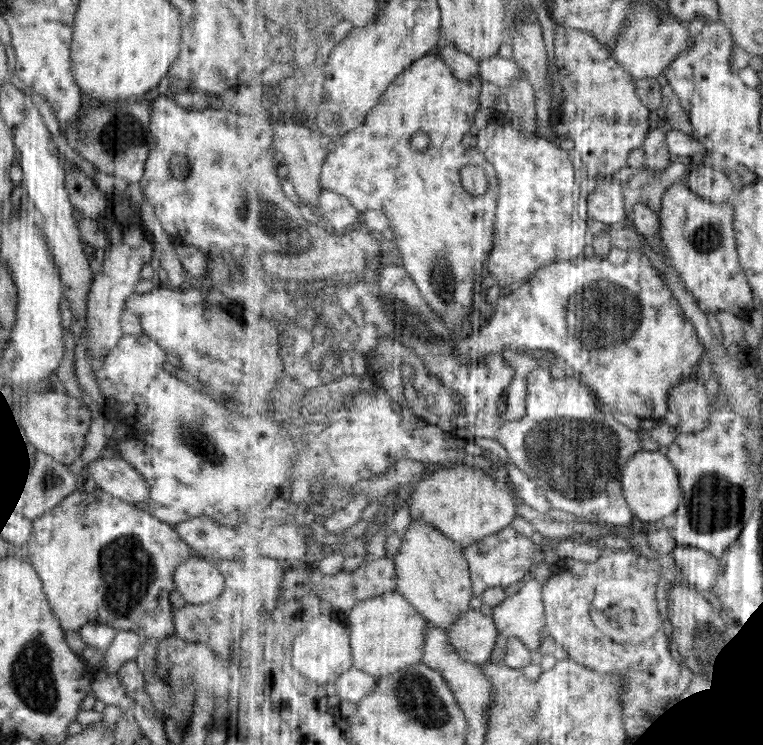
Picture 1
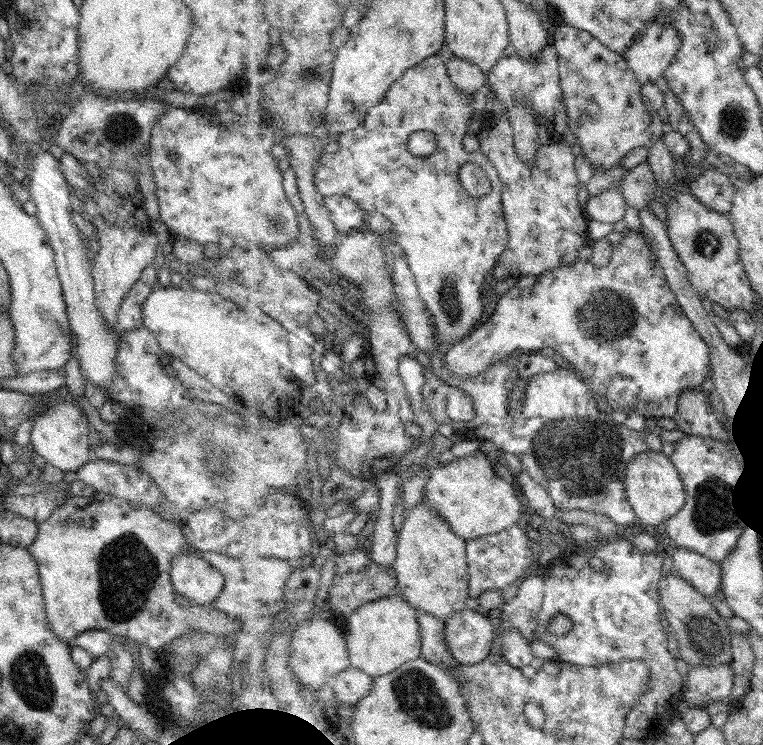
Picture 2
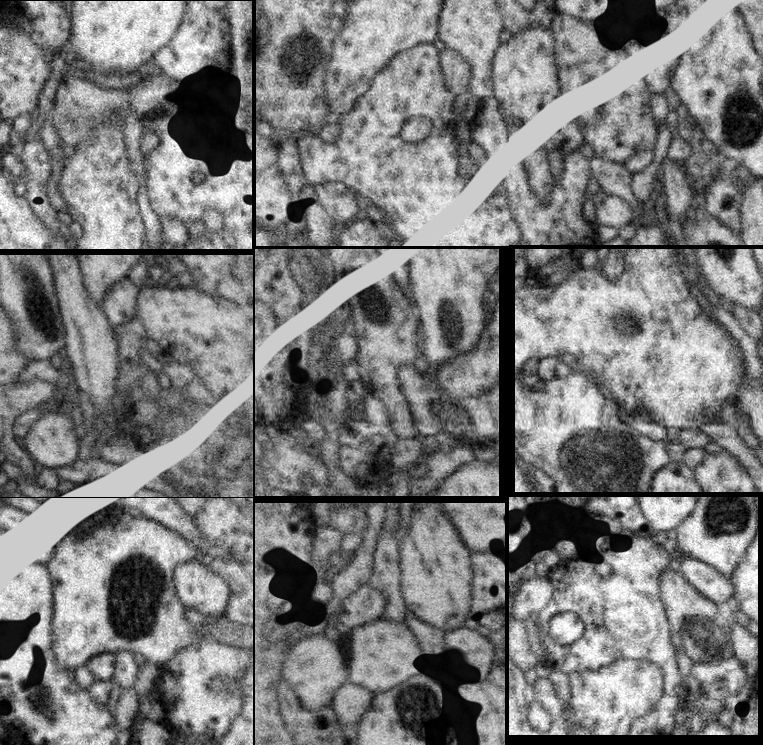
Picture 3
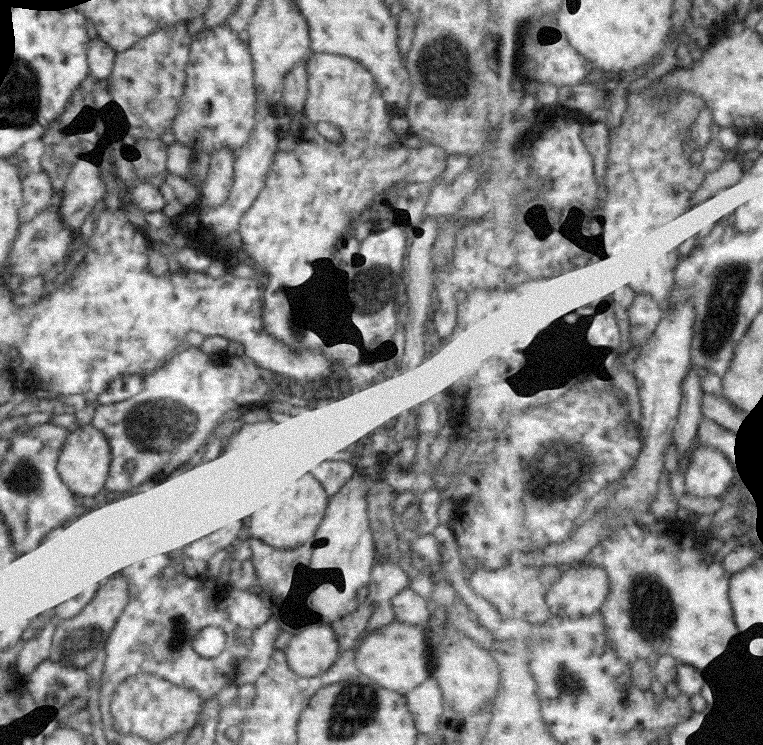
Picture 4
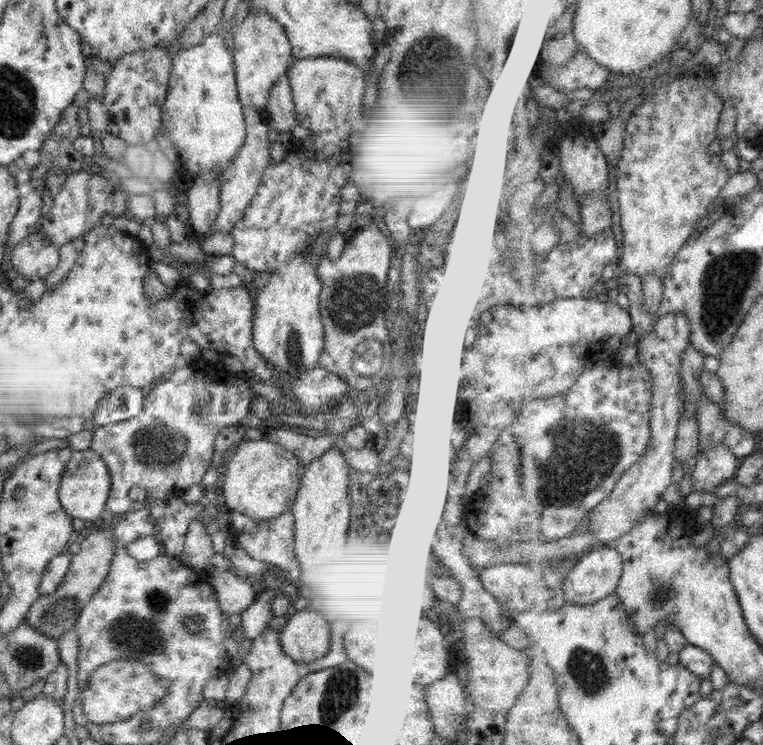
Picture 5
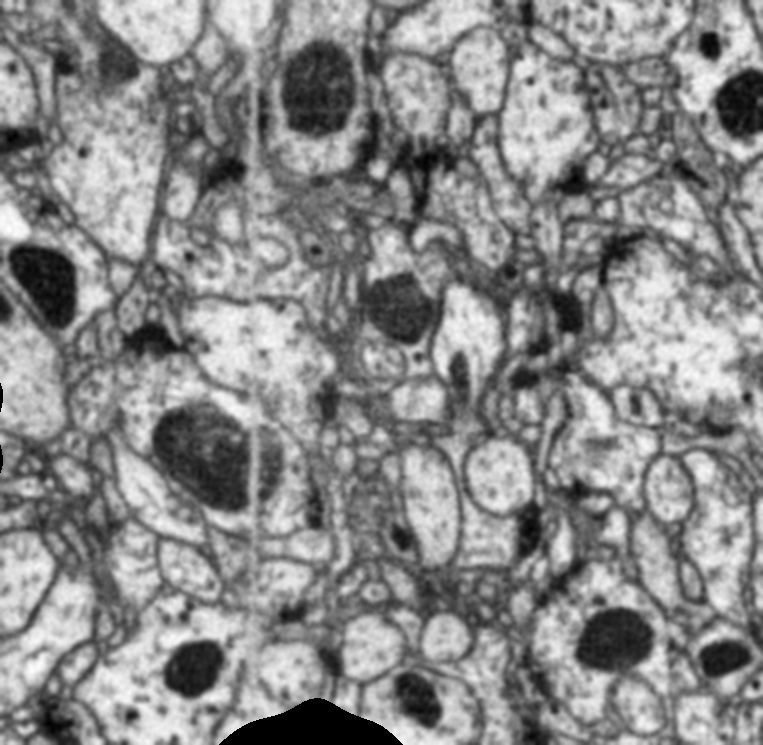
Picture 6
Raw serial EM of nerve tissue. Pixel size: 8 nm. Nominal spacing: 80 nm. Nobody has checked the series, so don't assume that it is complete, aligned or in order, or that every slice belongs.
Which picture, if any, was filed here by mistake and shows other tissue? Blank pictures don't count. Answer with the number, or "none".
none

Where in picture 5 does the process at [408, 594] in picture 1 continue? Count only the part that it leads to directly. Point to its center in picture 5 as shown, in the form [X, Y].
[321, 514]

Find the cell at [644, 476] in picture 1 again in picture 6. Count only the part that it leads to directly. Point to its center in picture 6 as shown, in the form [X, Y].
[670, 490]

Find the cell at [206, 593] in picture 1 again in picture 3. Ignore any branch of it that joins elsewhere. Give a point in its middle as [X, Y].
[200, 590]

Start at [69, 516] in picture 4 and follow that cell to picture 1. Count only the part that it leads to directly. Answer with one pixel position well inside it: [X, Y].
[718, 483]

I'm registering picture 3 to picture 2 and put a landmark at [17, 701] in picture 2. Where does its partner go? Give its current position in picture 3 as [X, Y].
[30, 721]

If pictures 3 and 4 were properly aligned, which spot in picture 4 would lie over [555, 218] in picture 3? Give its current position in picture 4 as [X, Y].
[208, 205]

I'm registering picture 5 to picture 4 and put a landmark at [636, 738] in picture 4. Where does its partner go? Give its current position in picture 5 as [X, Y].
[643, 718]

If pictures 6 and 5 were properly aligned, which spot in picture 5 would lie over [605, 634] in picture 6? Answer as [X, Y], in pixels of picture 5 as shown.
[146, 631]

